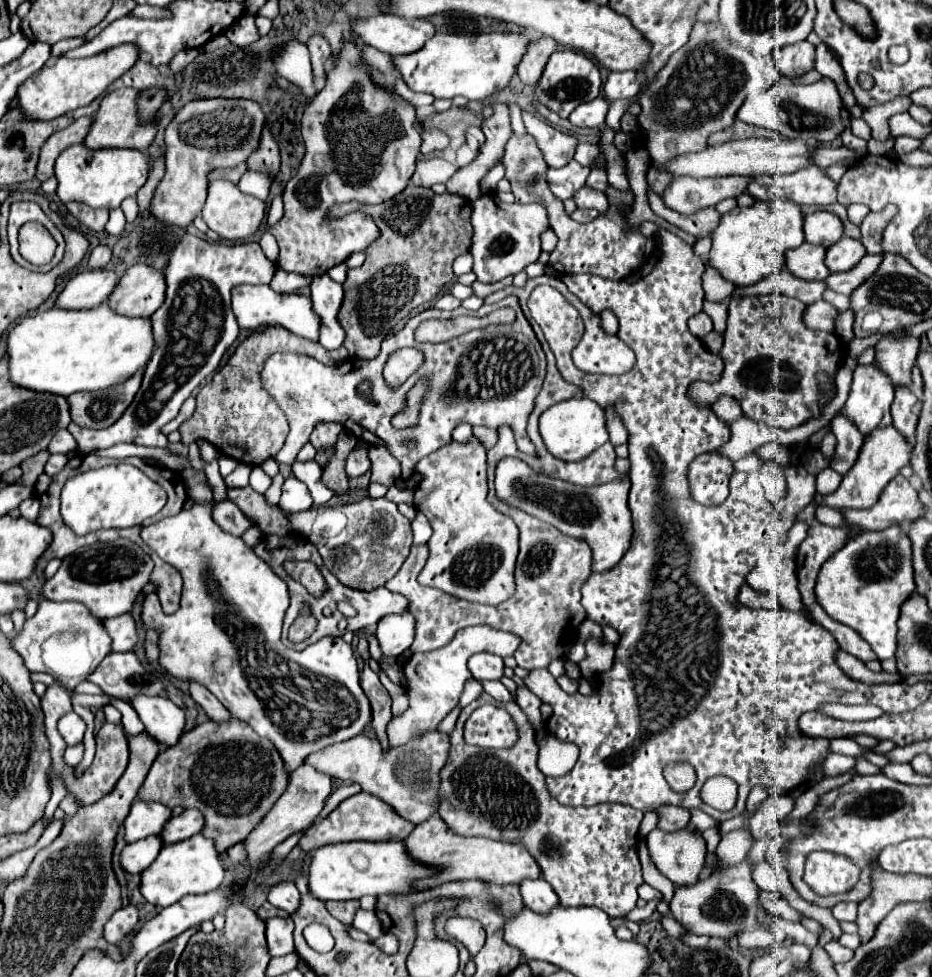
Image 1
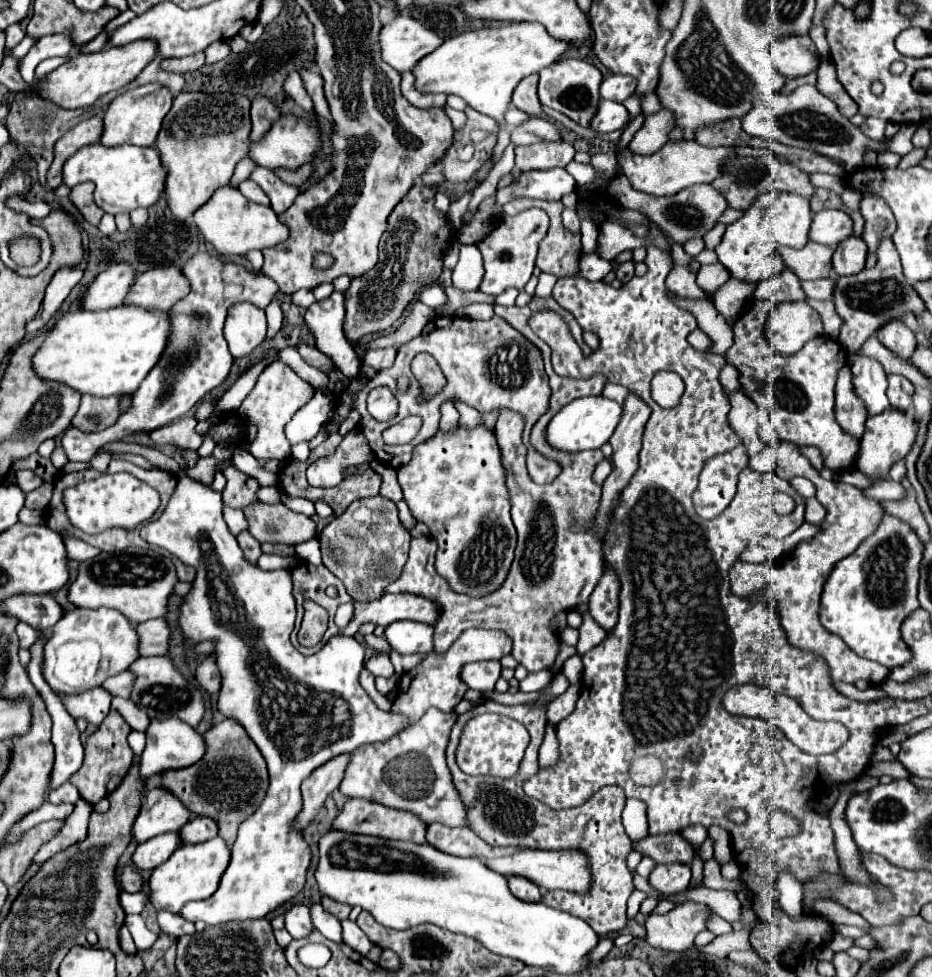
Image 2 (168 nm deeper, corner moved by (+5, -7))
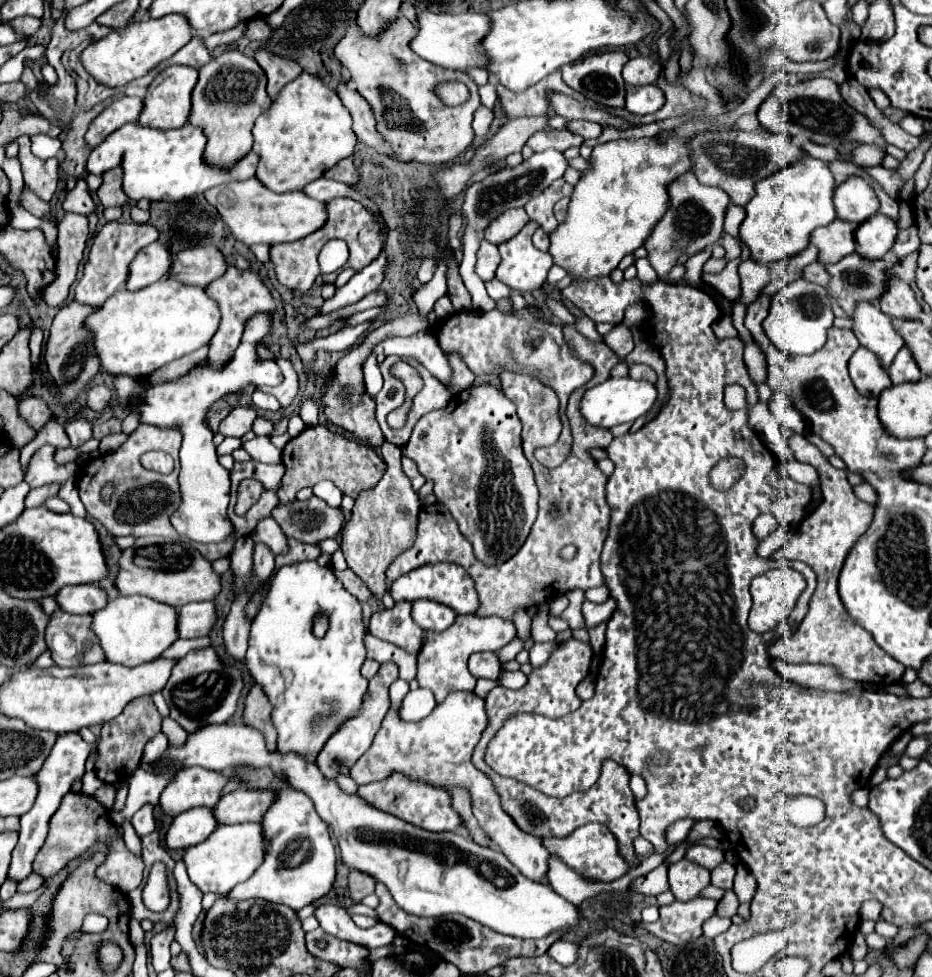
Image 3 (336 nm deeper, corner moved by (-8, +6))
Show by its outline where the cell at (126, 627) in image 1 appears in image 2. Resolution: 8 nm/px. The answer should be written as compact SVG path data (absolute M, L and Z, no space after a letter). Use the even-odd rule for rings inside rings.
M150 619L144 623L136 623L134 631L138 633L138 653L146 655L164 655L170 639L170 629L164 619Z

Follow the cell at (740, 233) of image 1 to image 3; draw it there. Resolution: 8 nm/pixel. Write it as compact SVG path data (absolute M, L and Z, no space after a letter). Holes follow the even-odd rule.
M805 156L793 166L781 168L769 178L755 184L755 196L745 204L745 220L741 224L741 240L751 250L751 260L771 264L787 256L799 254L809 244L809 236L817 226L831 224L837 214L833 206L835 178L827 166L817 158Z

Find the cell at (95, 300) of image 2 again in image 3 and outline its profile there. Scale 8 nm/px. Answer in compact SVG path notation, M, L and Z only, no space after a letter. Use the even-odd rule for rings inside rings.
M149 244L139 250L131 262L131 272L125 282L127 290L141 290L171 272L171 252L165 244Z

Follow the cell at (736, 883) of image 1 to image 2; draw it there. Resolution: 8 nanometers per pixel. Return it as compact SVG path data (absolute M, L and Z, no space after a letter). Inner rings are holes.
M684 901L664 915L650 915L646 921L646 941L666 951L686 951L694 945L694 937L706 929L710 907L704 903Z

